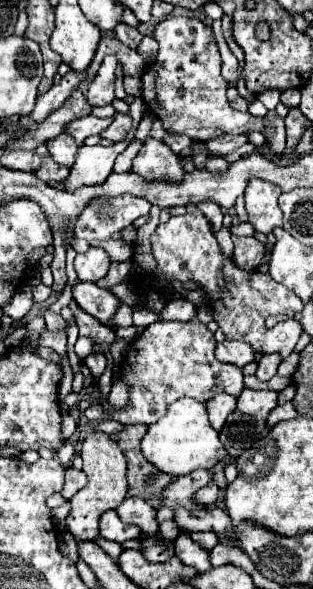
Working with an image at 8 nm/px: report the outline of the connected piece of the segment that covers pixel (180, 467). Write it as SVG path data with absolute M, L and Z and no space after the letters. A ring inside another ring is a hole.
M191 397L177 399L169 405L163 419L149 425L147 435L141 439L141 451L149 463L153 463L159 471L171 475L189 475L199 467L209 469L227 455L217 431L209 425L205 403L199 403Z

